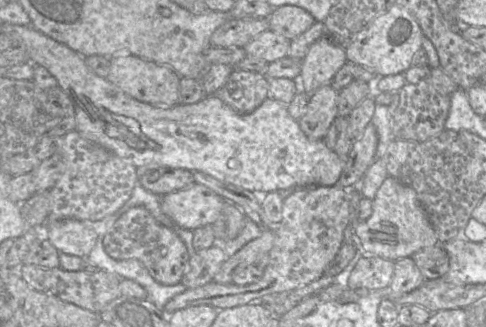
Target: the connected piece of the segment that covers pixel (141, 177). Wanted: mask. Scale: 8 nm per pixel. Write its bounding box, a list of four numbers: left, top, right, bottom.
[137,164,195,195]

